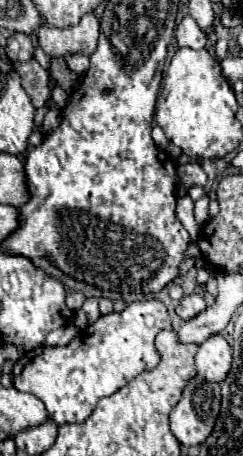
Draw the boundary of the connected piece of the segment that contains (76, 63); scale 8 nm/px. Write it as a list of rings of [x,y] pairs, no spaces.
[[[84,55],[70,57],[70,61],[68,61],[68,67],[70,67],[74,73],[78,73],[78,75],[84,75],[84,73],[86,73],[86,69],[89,69],[89,66],[89,58],[84,57]]]

